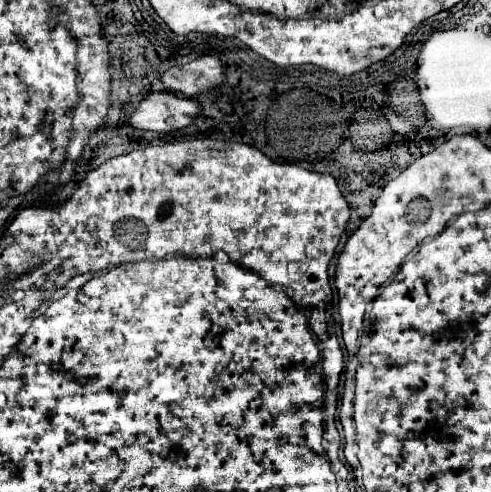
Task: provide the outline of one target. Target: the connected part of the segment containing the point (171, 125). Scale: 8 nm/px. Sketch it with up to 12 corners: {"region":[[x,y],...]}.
{"region":[[152,92],[130,112],[128,126],[172,132],[200,106],[172,92]]}

